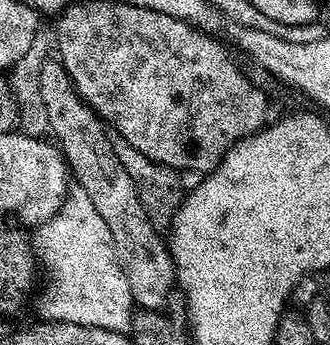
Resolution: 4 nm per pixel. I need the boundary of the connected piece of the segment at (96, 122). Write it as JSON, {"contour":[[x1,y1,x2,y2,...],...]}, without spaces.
{"contour":[[47,58,44,69,40,69,40,98,44,101,45,111,48,112,49,134,55,135,53,138,56,140,56,146,62,152,73,182,82,187,84,193,88,193,88,197,92,197,92,205,96,205,96,213,100,213,100,217,104,217,104,222,108,224,108,233,112,233,118,264,128,281,128,289,135,304,150,313,165,308,162,306,165,305,170,290,173,292,176,287,176,272,174,263,170,260,167,244,163,236,162,239,158,236,161,234,152,225,152,221,148,221,148,213,144,213,144,205,140,205,138,200,136,185,132,185,132,177,124,173,124,165,116,157,111,136,106,136,107,128,100,116,76,93,74,83,57,58]]}

